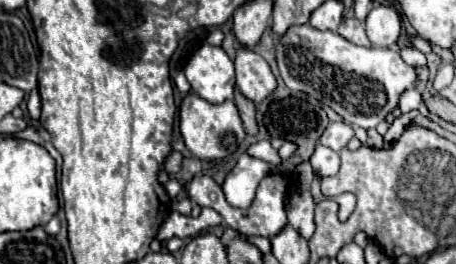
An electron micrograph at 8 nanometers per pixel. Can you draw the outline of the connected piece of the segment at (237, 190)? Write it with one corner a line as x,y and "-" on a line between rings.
243,153
237,161
237,165
227,173
221,189
227,197
227,203
233,207
241,207
247,209
255,197
255,189
259,185
259,181
269,175
269,171
273,173
275,167
271,163
265,163
261,159
255,159
247,153

